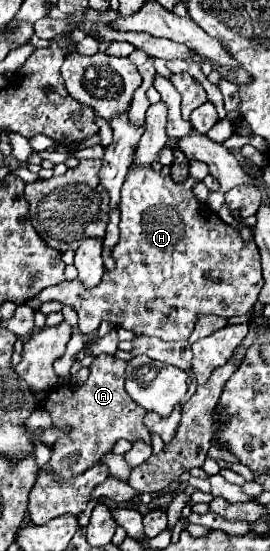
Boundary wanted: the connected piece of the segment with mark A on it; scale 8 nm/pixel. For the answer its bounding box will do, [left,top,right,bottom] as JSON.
[44,355,150,479]

